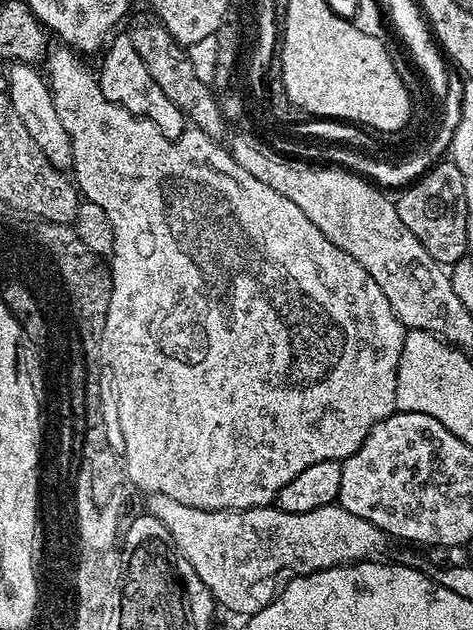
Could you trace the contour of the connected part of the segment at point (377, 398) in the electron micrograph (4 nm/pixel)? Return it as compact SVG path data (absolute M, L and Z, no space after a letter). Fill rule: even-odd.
M59 46L59 49L54 52L55 49L46 57L47 70L45 69L45 72L49 77L53 105L56 106L57 115L61 118L61 123L65 126L65 130L68 131L69 138L72 140L74 183L85 199L89 202L97 202L97 206L101 206L101 210L105 210L105 214L109 214L109 222L113 222L115 237L113 238L113 250L109 257L112 298L109 299L110 315L106 336L103 339L103 352L108 367L109 388L113 393L113 398L115 394L115 416L119 419L119 432L123 435L122 455L128 461L130 461L129 459L139 460L137 484L147 494L160 492L175 498L178 502L185 503L187 506L215 512L223 509L247 509L274 505L281 486L293 482L293 478L297 478L297 474L301 474L301 470L305 470L308 466L317 466L317 462L325 462L326 460L342 462L346 460L349 454L353 454L363 445L369 430L373 430L373 426L377 422L381 422L395 413L397 410L395 395L397 394L398 363L401 359L403 335L405 333L403 323L397 318L393 306L389 306L389 298L385 298L385 294L381 294L381 286L377 286L377 282L373 282L373 278L369 278L369 270L365 270L365 266L361 266L361 262L357 262L357 258L349 258L349 254L345 254L345 250L333 246L333 242L329 242L329 238L325 238L325 234L321 234L321 230L317 230L317 226L313 226L313 222L309 222L309 218L305 218L303 211L294 202L289 202L289 198L285 198L285 194L277 194L277 190L265 186L265 182L257 182L257 178L253 178L253 174L248 174L241 166L237 166L237 162L232 158L230 151L224 145L222 148L216 137L205 134L200 128L192 127L190 130L182 132L176 140L165 138L165 134L161 134L161 130L157 130L157 126L153 126L153 122L129 114L129 110L109 102L109 98L105 98L105 94L101 94L101 86L96 73L85 68L82 62L79 61L82 59L72 49Z

